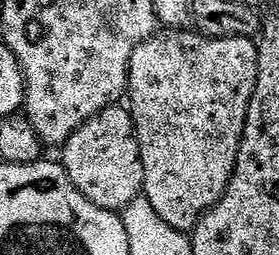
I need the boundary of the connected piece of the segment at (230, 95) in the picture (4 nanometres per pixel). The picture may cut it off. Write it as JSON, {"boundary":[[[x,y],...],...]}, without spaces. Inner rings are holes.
{"boundary":[[[161,30],[158,36],[150,35],[137,45],[131,56],[129,67],[129,86],[127,104],[133,113],[133,122],[137,126],[137,140],[141,144],[141,161],[145,167],[145,187],[143,195],[155,206],[155,214],[163,218],[180,232],[192,233],[197,221],[210,212],[223,198],[227,186],[233,177],[237,165],[237,156],[241,153],[241,139],[245,133],[245,119],[249,113],[249,103],[257,88],[257,44],[247,36],[203,36],[193,30]]]}

